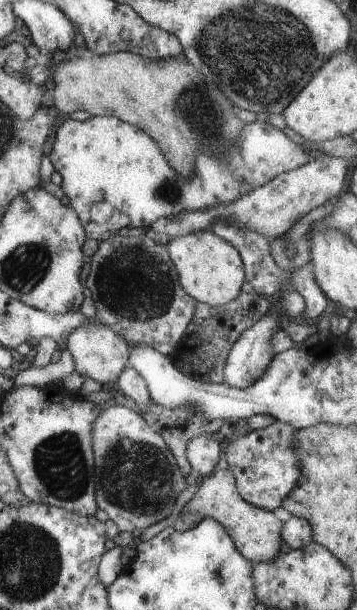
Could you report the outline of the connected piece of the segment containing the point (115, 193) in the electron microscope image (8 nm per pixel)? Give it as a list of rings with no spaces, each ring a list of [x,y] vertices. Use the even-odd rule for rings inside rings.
[[[94,115],[84,121],[64,118],[62,124],[54,132],[55,139],[49,152],[49,159],[54,170],[62,178],[59,186],[68,198],[69,205],[77,214],[86,239],[94,239],[98,242],[116,235],[120,228],[141,227],[147,230],[151,222],[158,217],[174,217],[175,214],[181,212],[229,203],[248,191],[266,184],[277,174],[304,166],[313,159],[281,129],[260,120],[240,130],[238,148],[228,152],[226,164],[218,160],[210,160],[206,154],[198,154],[193,174],[188,179],[176,174],[176,171],[166,162],[154,140],[137,126],[118,120],[116,117]]]

